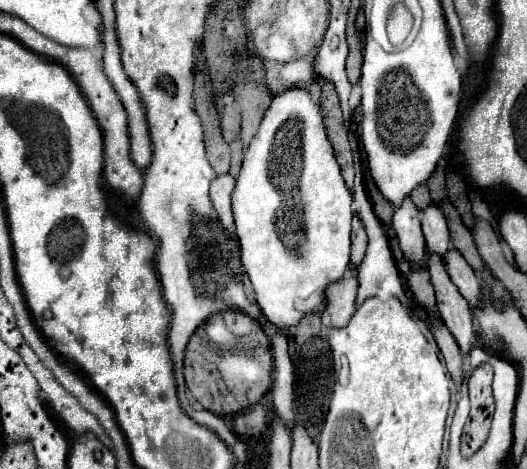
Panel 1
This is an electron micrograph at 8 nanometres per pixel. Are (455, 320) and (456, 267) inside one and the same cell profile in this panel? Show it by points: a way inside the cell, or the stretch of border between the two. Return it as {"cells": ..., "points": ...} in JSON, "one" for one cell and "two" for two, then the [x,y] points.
{"cells":"two","points":[[443,259],[451,281],[455,283],[457,289],[467,299],[472,308]]}

